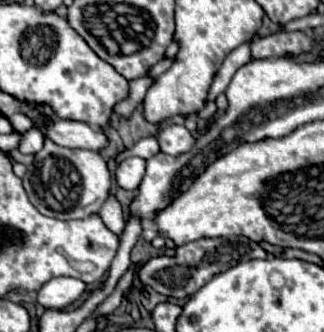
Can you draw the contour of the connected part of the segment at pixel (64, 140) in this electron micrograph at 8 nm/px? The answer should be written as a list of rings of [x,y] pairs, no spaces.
[[[56,118],[52,126],[44,130],[54,144],[66,148],[86,148],[86,150],[102,150],[108,146],[108,138],[100,128],[92,128],[84,122],[60,120]]]

